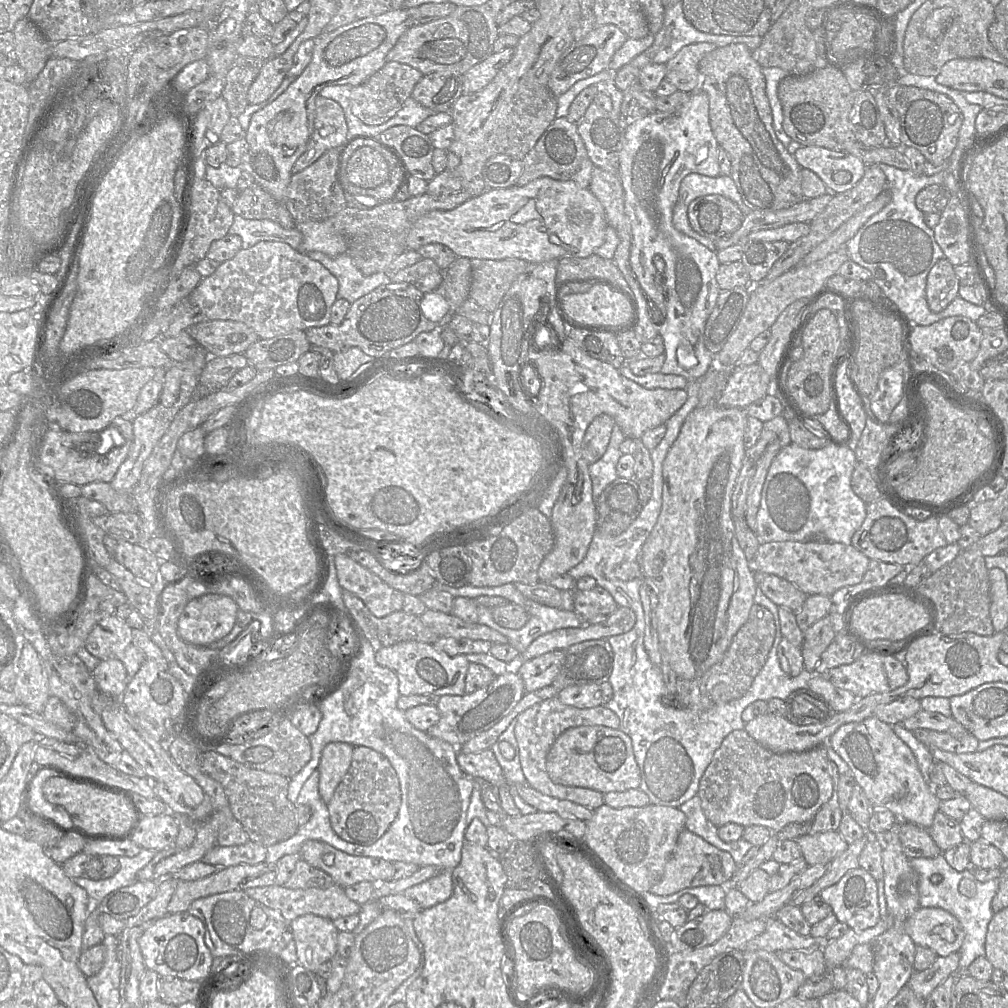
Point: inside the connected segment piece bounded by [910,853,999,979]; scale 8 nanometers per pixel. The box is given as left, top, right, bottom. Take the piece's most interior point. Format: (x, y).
(974, 914)

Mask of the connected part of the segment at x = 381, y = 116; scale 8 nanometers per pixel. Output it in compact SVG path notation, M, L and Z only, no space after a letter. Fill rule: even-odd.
M387 61L364 83L352 88L350 103L354 115L367 125L376 126L385 123L402 108L422 76L423 74L419 70L407 64Z

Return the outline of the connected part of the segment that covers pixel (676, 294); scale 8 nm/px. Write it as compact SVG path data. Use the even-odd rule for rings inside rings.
M697 90L691 93L690 99L681 106L676 111L669 112L658 112L653 111L650 112L647 116L637 120L631 120L627 123L625 129L625 137L624 144L619 156L619 169L618 175L620 177L620 181L624 190L624 206L625 213L630 221L631 225L631 246L630 246L630 266L633 274L635 275L637 282L640 284L641 289L645 296L651 300L658 307L658 310L663 317L663 324L659 329L659 334L664 339L664 347L665 347L665 361L661 368L663 374L674 374L680 375L689 380L699 380L701 379L708 371L711 366L714 354L711 354L707 348L705 347L703 340L703 333L705 328L705 323L711 314L718 295L720 293L719 286L716 281L716 274L720 268L720 262L717 257L717 251L711 251L697 240L679 232L673 225L672 217L673 217L673 209L678 200L680 184L682 180L691 173L698 173L701 175L709 176L709 177L717 177L721 174L719 162L718 162L718 148L719 144L713 134L710 119L709 119L709 100L707 94L702 90ZM656 256L660 256L664 262L664 271L660 272L654 264L654 259Z

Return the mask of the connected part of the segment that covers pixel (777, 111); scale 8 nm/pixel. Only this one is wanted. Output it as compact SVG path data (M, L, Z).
M779 67L762 68L762 73L766 82L766 95L772 110L773 129L778 140L787 148L792 139L783 129L783 112L778 98L778 85L780 81L789 74Z

